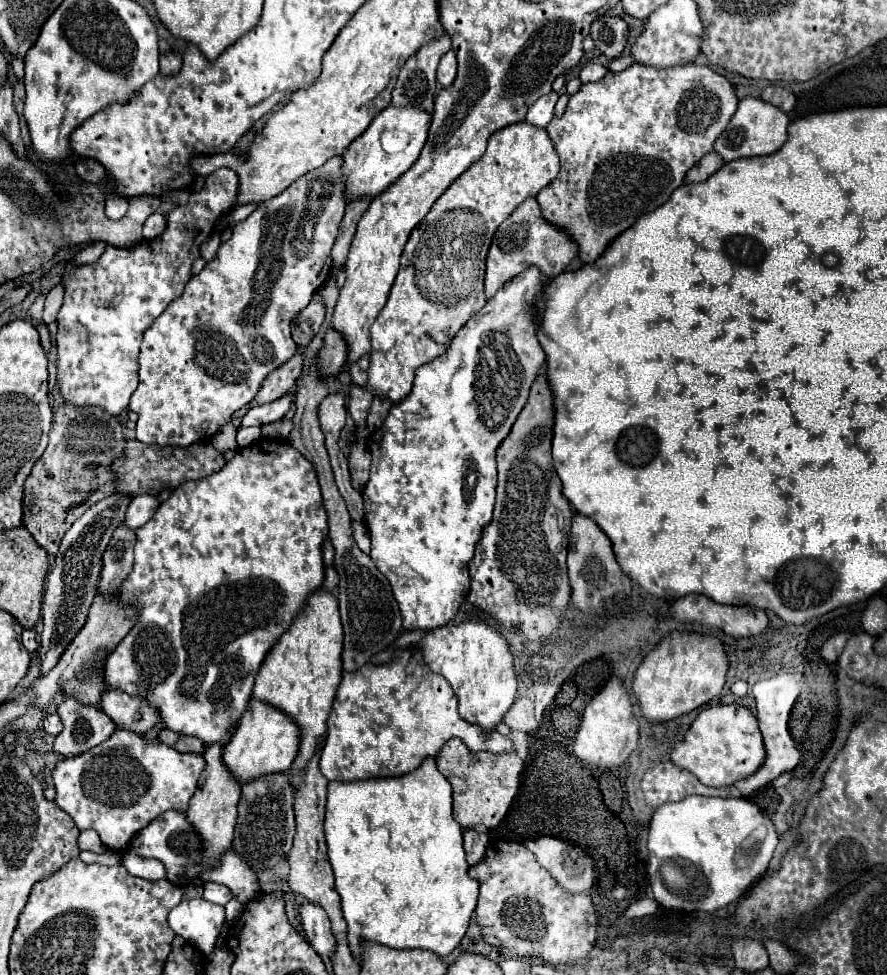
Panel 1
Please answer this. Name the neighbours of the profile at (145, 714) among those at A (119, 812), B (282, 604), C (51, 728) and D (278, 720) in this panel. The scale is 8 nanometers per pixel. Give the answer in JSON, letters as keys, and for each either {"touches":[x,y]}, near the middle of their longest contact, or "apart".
{"A":{"touches":[130,730]},"B":{"touches":[139,697]},"C":"apart","D":"apart"}

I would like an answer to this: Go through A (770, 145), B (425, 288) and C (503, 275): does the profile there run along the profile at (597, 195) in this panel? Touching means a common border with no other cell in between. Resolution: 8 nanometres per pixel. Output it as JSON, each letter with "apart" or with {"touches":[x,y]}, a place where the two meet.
{"A":{"touches":[726,126]},"B":{"touches":[558,157]},"C":{"touches":[557,226]}}

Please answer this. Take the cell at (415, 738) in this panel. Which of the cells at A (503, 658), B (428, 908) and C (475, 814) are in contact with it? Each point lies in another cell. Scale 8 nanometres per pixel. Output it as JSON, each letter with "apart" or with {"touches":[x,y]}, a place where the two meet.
{"A":{"touches":[454,694]},"B":{"touches":[383,776]},"C":{"touches":[471,749]}}

